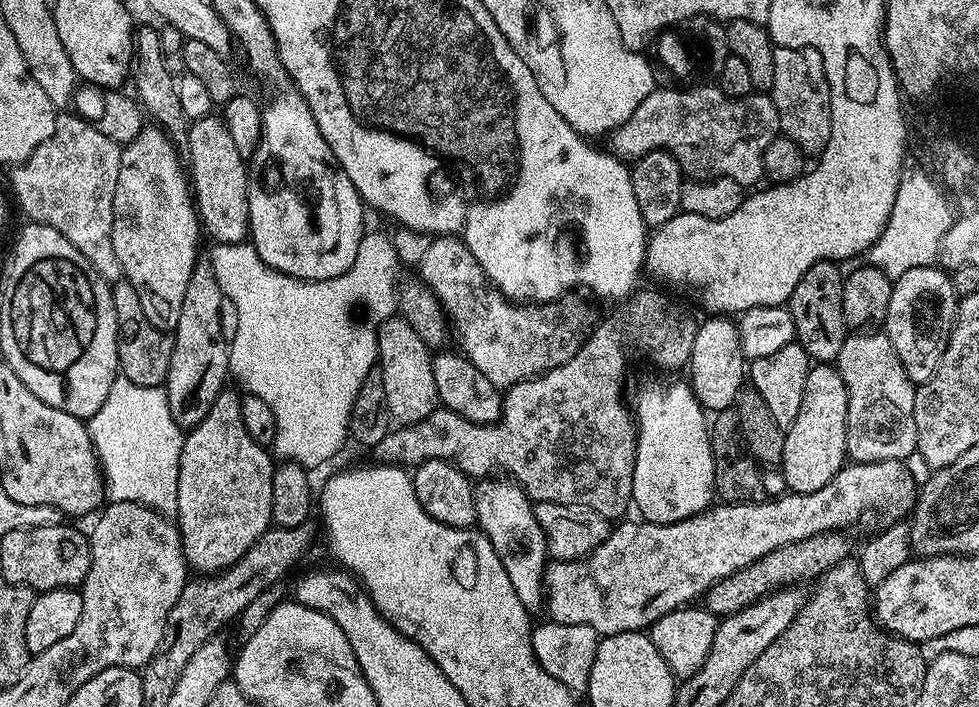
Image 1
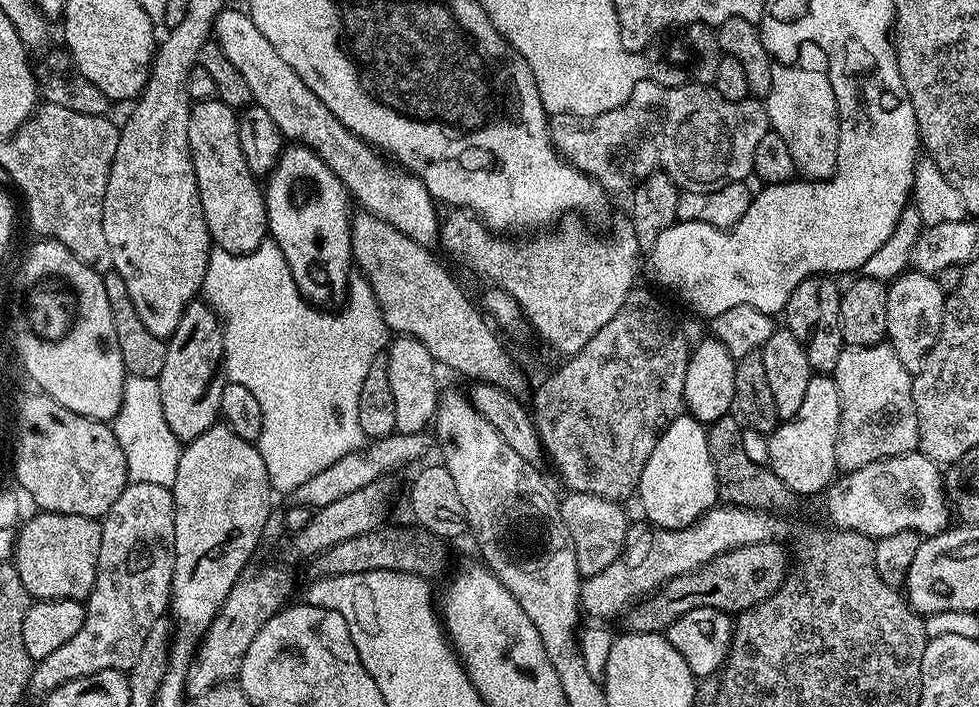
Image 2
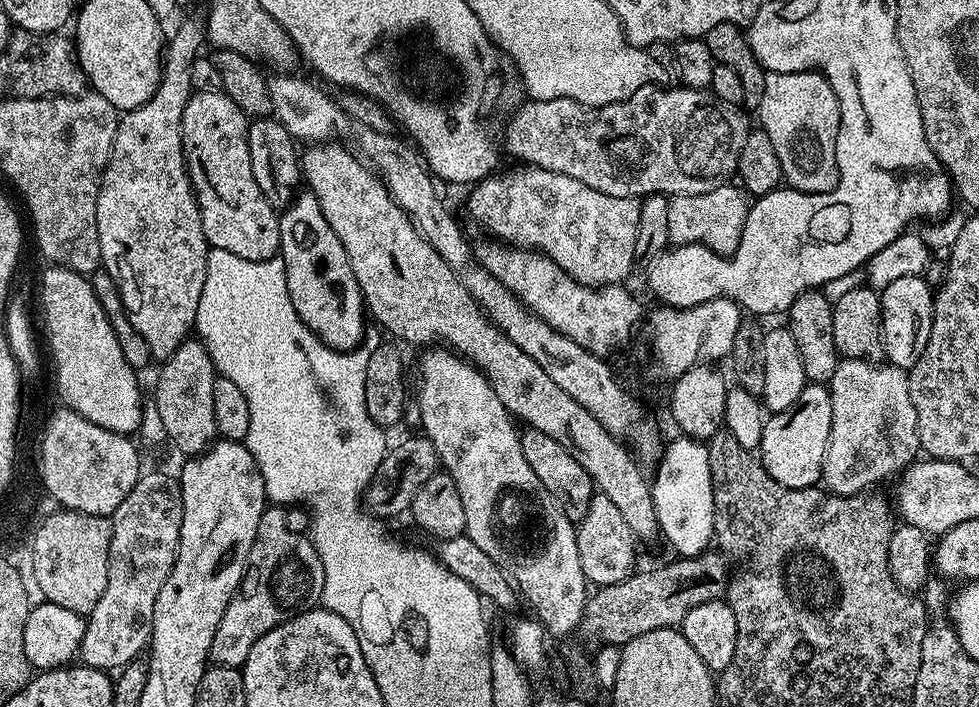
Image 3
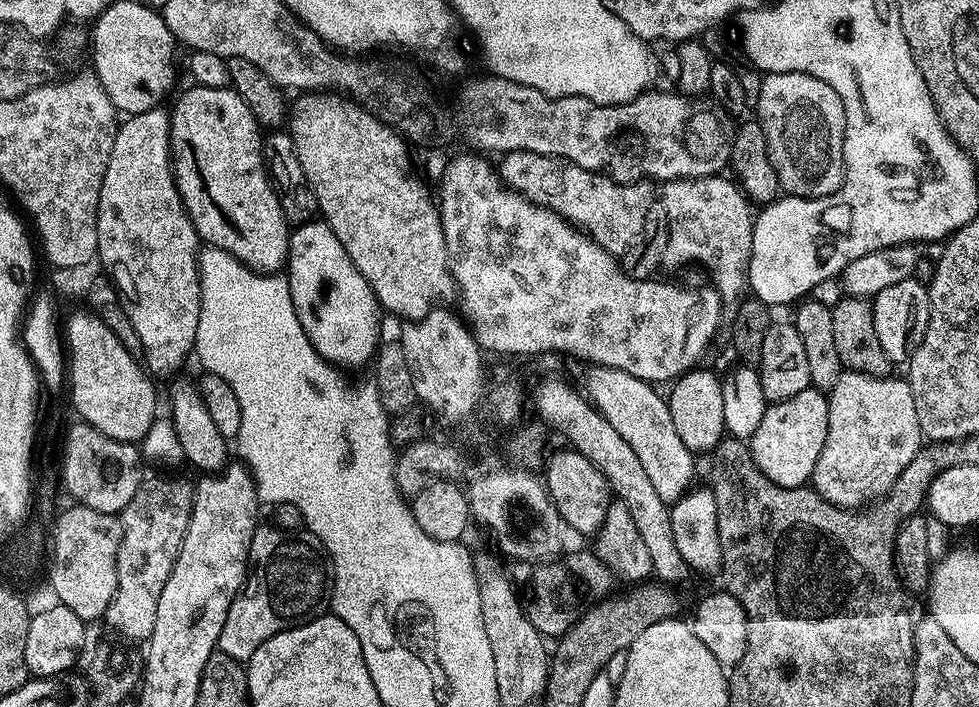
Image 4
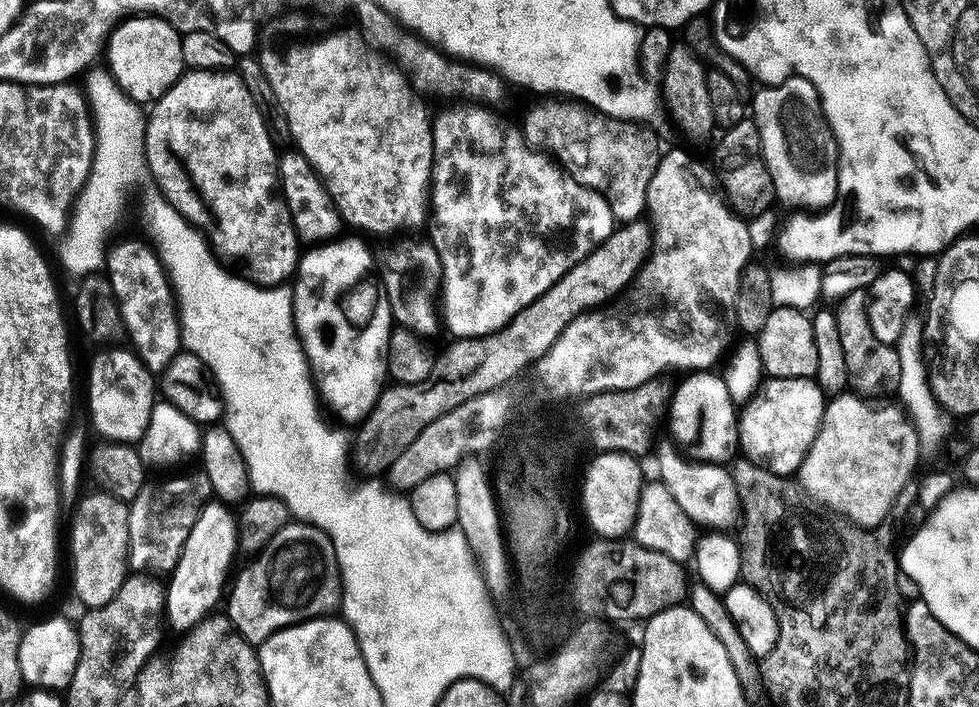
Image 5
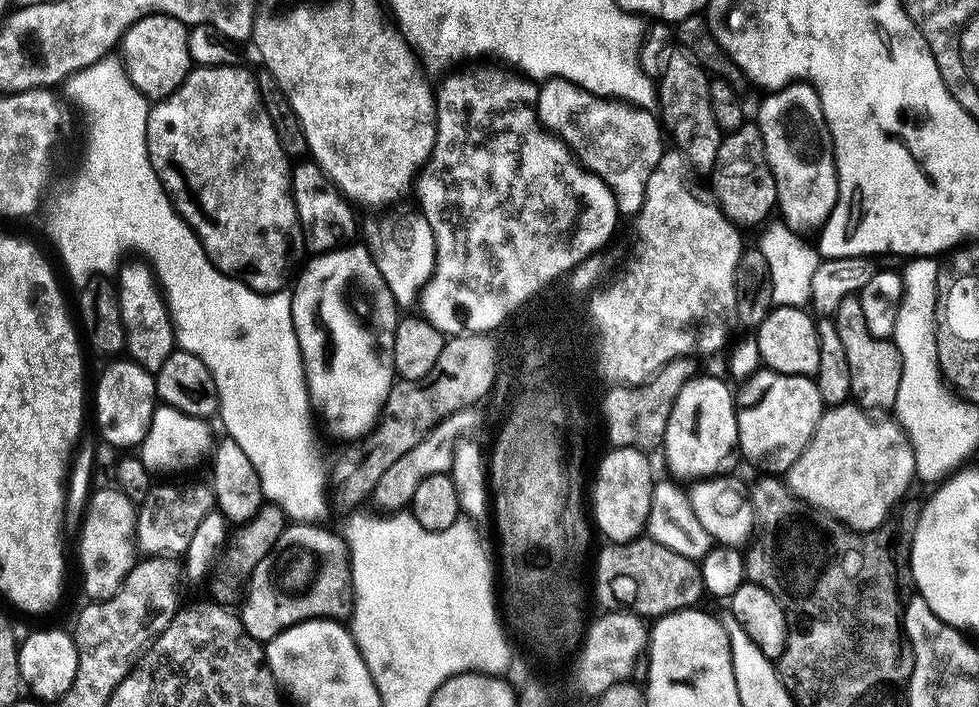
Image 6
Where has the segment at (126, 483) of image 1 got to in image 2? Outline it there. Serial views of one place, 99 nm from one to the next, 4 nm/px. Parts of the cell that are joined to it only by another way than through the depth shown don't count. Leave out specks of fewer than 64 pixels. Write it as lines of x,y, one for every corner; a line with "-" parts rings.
125,375
122,406
114,421
114,431
124,451
129,481
141,480
158,486
171,485
174,475
174,448
172,452
173,441
166,435
165,422
166,414
162,414
159,383
150,378

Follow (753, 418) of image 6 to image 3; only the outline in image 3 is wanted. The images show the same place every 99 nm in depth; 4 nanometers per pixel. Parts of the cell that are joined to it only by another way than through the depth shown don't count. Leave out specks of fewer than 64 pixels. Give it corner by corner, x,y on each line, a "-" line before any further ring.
805,383
798,402
764,421
758,459
778,482
787,488
811,488
821,479
824,447
830,438
830,394
822,384

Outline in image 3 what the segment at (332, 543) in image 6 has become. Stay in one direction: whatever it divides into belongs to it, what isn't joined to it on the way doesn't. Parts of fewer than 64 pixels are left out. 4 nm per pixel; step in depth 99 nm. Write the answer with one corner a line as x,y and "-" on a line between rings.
268,506
262,518
258,518
258,534
254,538
254,546
250,546
244,580
228,603
226,614
222,614
218,630
214,630
214,642
208,651
213,665
240,668
262,634
270,634
270,630
278,625
303,612
311,612
322,601
322,558
305,533
295,532
286,526
284,514
283,507

